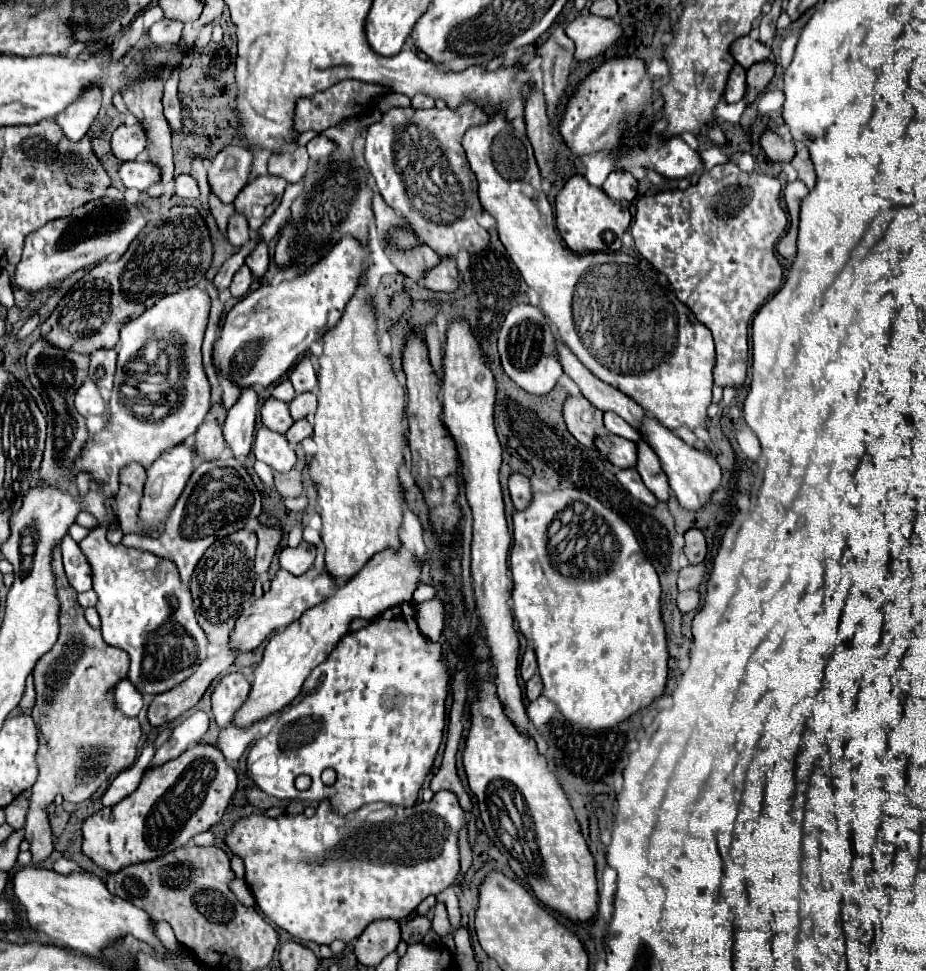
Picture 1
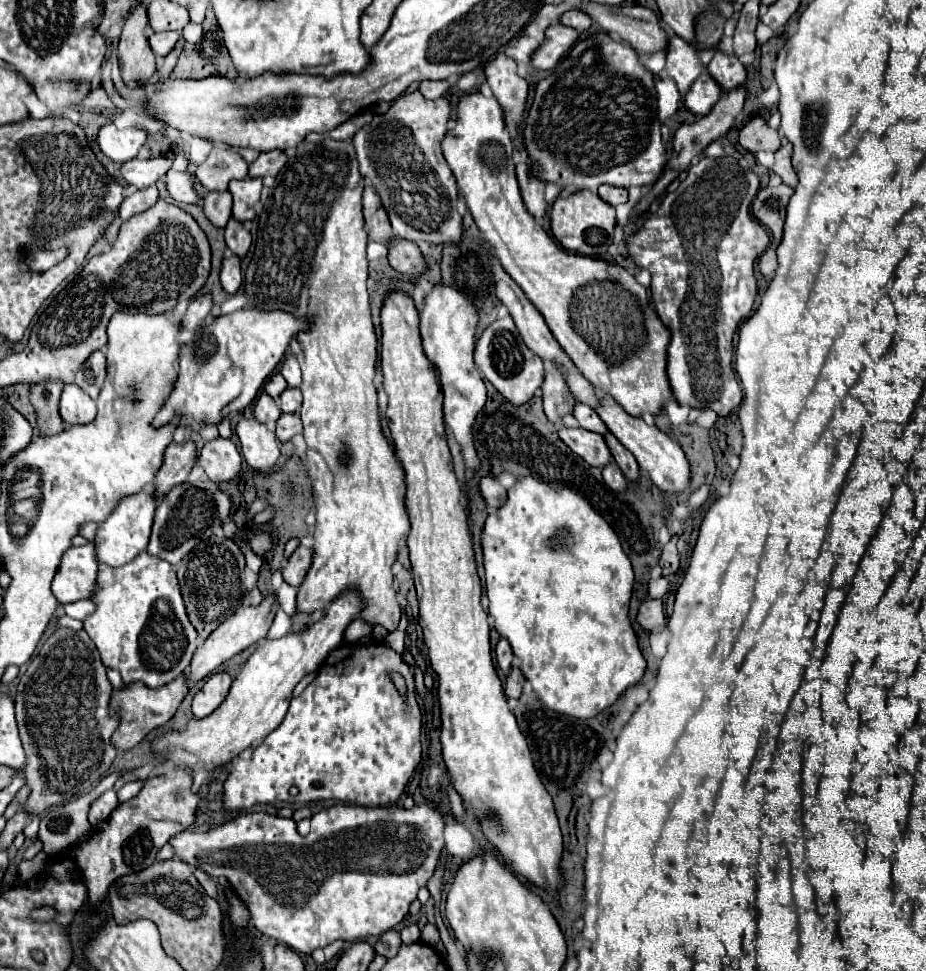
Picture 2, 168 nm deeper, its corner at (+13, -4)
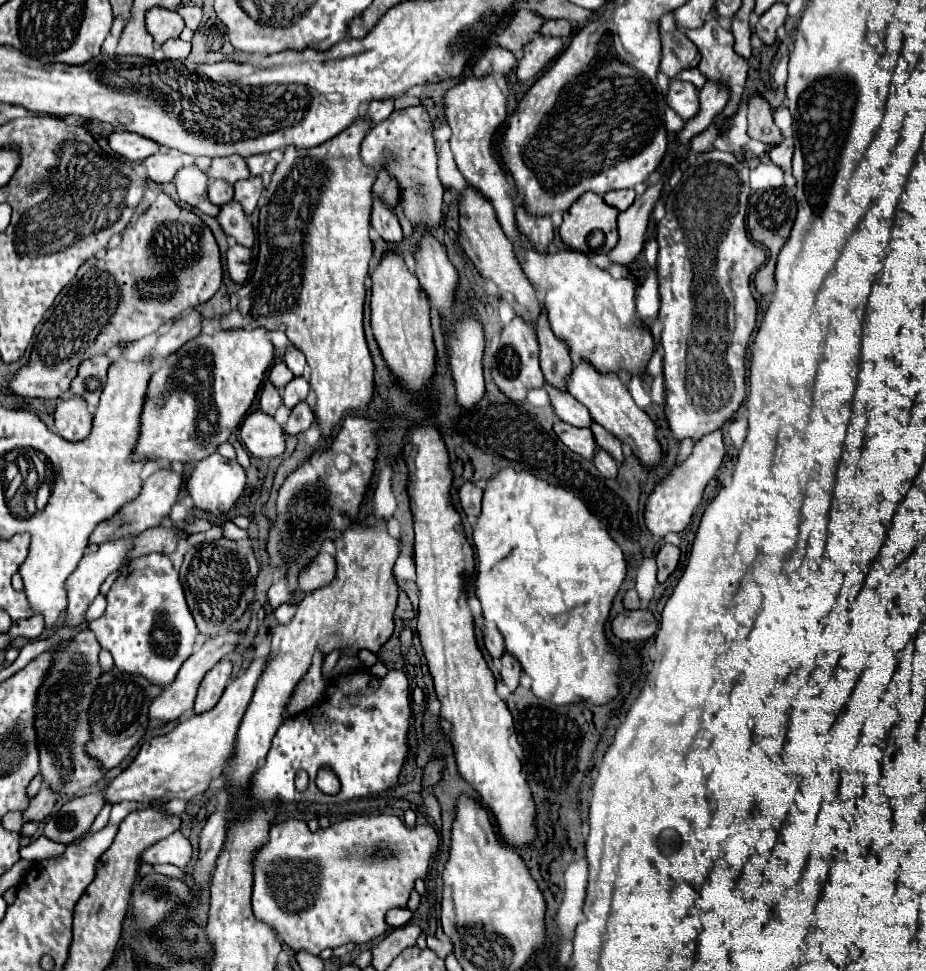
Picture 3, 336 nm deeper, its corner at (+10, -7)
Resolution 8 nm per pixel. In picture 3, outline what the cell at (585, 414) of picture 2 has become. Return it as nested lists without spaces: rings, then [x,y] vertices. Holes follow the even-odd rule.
[[[544,384],[548,396],[550,396],[550,404],[556,412],[556,416],[562,420],[562,422],[568,422],[572,426],[578,426],[578,428],[586,428],[592,424],[592,418],[588,416],[588,410],[576,400],[572,398],[568,392],[552,386],[552,384]]]

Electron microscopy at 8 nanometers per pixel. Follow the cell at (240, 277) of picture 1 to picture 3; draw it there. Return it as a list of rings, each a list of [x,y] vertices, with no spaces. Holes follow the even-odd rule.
[[[232,246],[226,254],[226,264],[228,264],[228,272],[230,278],[238,284],[244,284],[244,280],[248,278],[250,272],[250,260],[252,260],[252,250],[246,246]]]

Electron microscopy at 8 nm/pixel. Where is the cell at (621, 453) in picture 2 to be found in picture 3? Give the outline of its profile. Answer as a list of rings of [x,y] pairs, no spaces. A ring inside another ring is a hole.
[[[592,422],[590,430],[592,430],[594,440],[596,440],[596,444],[598,444],[600,448],[604,448],[606,452],[610,452],[610,454],[614,456],[614,460],[618,460],[618,462],[622,462],[622,460],[624,460],[620,440],[618,440],[612,432],[608,432],[606,428],[602,428],[602,426],[600,426],[600,424],[596,424],[596,422]]]

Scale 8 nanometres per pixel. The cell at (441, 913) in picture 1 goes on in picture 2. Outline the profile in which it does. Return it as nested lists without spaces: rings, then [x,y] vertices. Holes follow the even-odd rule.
[[[427,923],[427,925],[423,927],[423,931],[421,931],[421,941],[427,943],[427,945],[431,945],[431,947],[435,947],[435,945],[441,941],[441,939],[439,939],[439,929],[437,929],[435,925]]]

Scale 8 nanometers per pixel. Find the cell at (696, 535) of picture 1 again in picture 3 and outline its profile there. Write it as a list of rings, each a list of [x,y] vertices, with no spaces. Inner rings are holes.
[[[664,544],[656,556],[656,562],[658,562],[658,582],[664,582],[676,568],[678,564],[678,558],[680,558],[680,550],[672,544]]]

